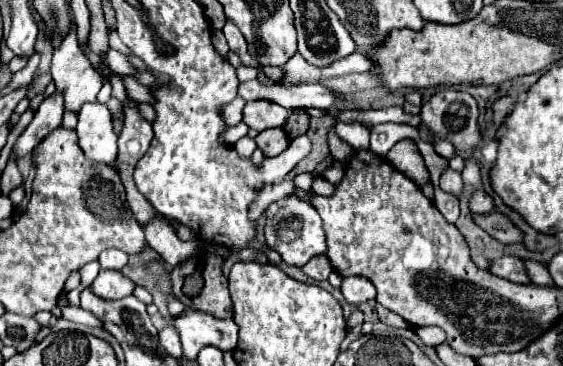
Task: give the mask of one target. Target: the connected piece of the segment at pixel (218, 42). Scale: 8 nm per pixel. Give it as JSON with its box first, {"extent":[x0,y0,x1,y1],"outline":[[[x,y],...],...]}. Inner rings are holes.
{"extent":[212,31,228,61],"outline":[[[212,31],[212,45],[228,61],[228,45],[226,45],[226,39],[224,39],[222,31]]]}

